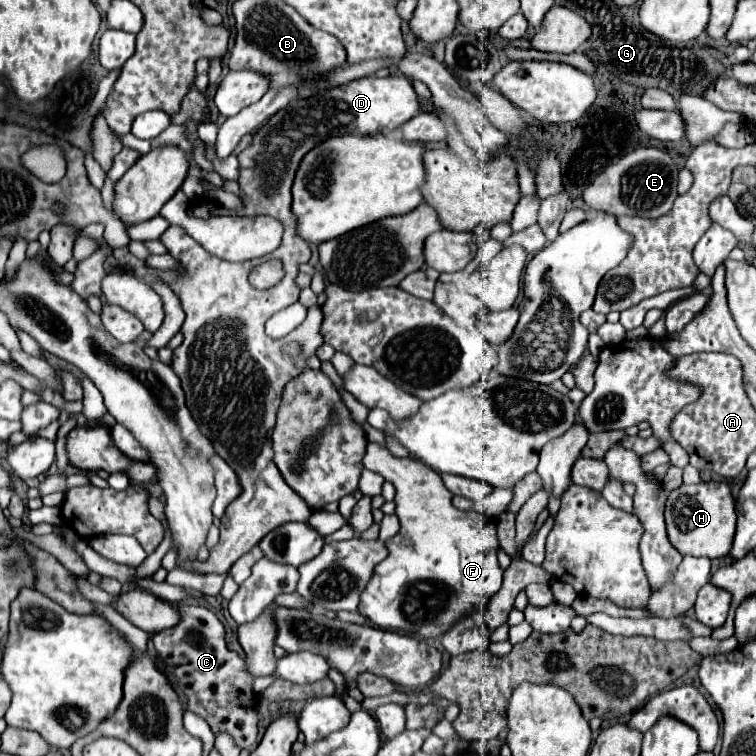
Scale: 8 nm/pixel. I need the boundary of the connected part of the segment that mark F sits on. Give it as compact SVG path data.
M368 443L364 467L380 473L396 487L394 503L396 515L400 519L400 531L386 543L388 557L376 565L372 579L360 595L358 611L378 629L404 631L420 639L440 639L440 635L444 635L452 623L458 623L464 615L472 615L476 607L486 607L488 599L492 599L492 595L496 595L502 587L504 569L496 559L496 525L490 519L484 519L480 527L468 525L466 511L460 511L452 505L452 493L444 487L440 475L416 459L398 459L392 457L386 447Z

